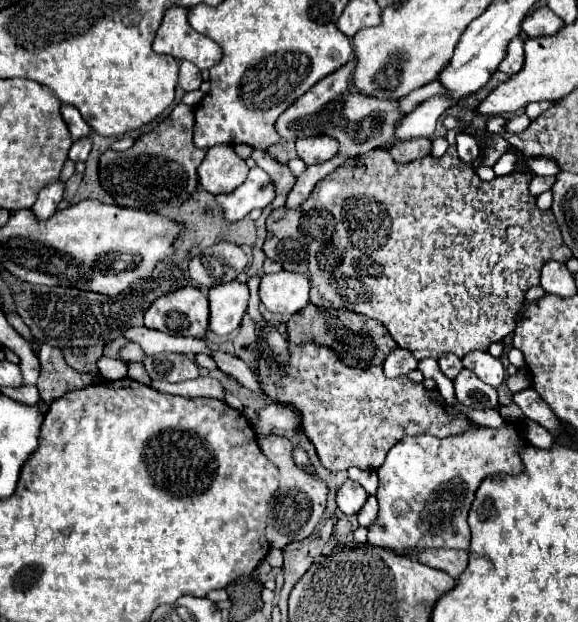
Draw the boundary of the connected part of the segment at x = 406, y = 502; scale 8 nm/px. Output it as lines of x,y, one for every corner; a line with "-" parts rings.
508,422
502,428
488,426
470,426
464,434
450,438
432,438
424,436
406,436
402,438
386,456
384,464
378,468
380,484
378,484
378,518
370,526
368,542
372,546
386,546
398,554
404,554
410,548
456,548
468,550
470,546
470,528
468,528
468,510
474,500
474,492
480,482
492,474
510,474
516,476
524,470
520,460
520,446
528,446
524,432
520,430
522,422

